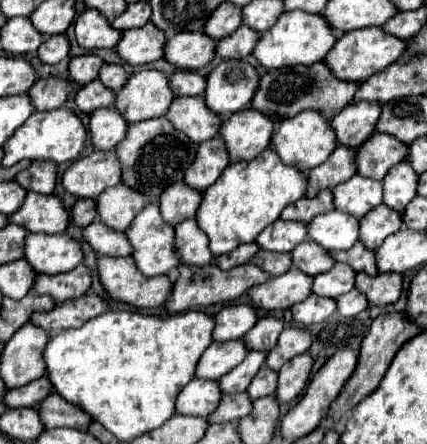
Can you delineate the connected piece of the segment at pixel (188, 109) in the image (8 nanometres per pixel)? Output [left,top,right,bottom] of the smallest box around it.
[166,97,222,143]

